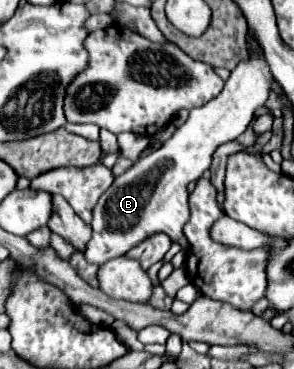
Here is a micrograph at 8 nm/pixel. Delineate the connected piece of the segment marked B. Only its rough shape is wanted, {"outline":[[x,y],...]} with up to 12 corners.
{"outline":[[262,52],[102,194],[84,258],[154,232],[186,250],[186,186],[270,92]]}

